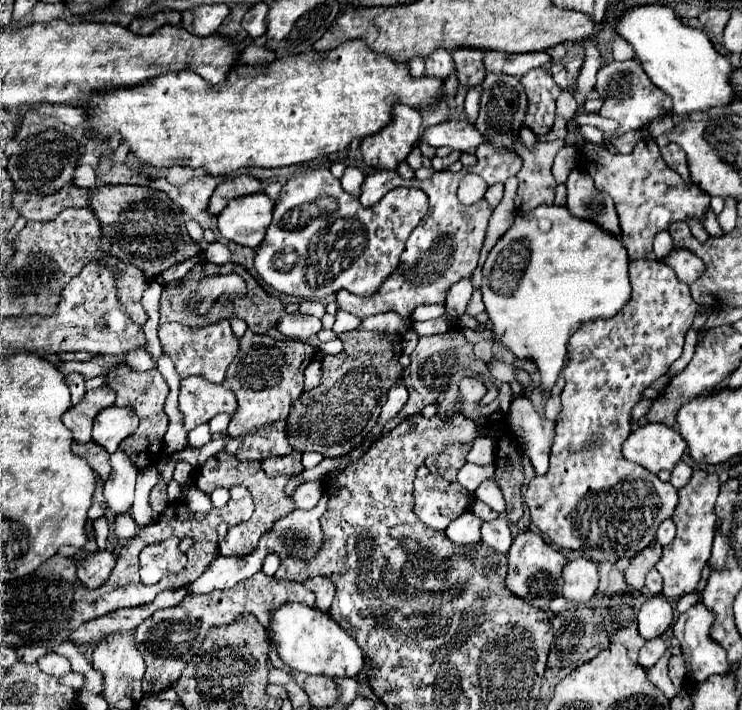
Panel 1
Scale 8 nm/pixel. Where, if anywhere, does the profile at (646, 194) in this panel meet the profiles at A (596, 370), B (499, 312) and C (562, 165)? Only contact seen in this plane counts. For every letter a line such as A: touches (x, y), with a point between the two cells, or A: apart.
A: touches (642, 258)
B: touches (624, 247)
C: touches (577, 158)

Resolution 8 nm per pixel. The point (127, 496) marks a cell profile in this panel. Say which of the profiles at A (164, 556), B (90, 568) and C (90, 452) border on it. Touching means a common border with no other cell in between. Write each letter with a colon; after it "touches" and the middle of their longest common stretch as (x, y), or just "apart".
A: apart
B: apart
C: touches (110, 467)

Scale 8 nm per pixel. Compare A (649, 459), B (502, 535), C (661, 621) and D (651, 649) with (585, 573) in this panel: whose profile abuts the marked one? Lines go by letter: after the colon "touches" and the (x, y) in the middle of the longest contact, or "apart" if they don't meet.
A: apart
B: apart
C: apart
D: apart

